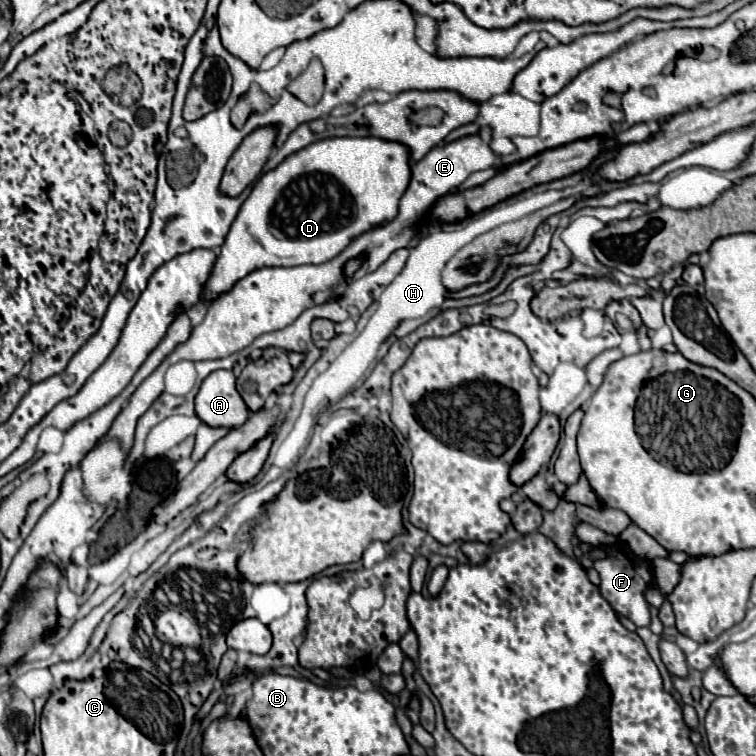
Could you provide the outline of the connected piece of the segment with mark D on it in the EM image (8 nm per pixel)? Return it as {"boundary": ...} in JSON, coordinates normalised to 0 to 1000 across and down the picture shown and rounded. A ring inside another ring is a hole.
{"boundary":[[[435,181],[382,205],[337,242],[332,258],[319,271],[319,279],[287,335],[287,345],[269,380],[266,396],[284,398],[337,356],[430,348],[446,340],[467,316],[525,287],[528,263],[541,245],[541,234],[538,194],[499,181]]]}

